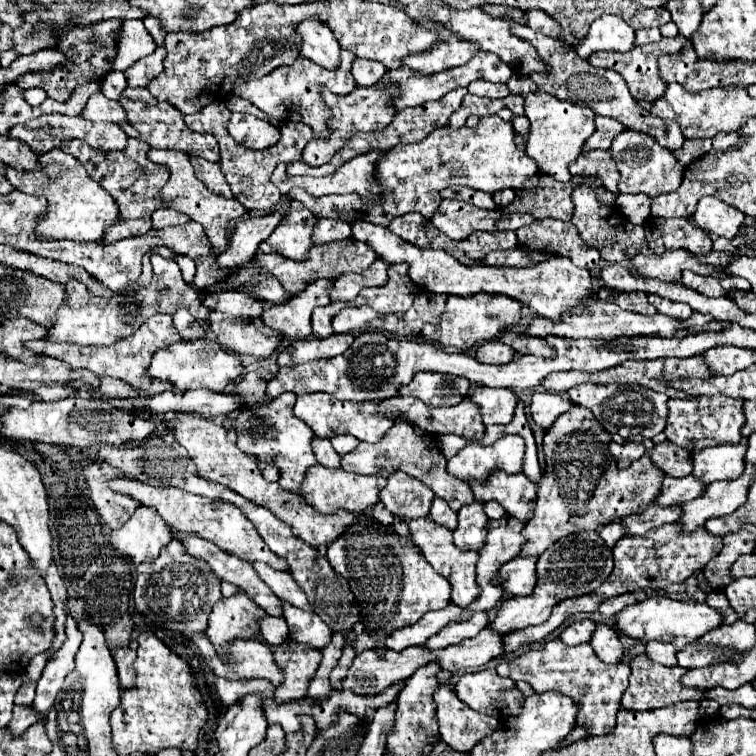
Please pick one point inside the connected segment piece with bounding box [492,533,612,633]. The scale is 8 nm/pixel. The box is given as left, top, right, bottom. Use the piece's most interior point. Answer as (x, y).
(576, 565)

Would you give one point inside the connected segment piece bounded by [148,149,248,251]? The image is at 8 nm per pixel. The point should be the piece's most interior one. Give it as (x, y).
(183, 192)

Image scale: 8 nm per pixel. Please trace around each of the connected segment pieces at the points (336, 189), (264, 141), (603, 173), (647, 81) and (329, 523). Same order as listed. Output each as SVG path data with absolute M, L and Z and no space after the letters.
M370 151L370 153L364 153L364 155L358 155L350 161L346 161L342 167L338 167L332 175L328 177L294 177L294 175L288 175L286 167L288 163L278 163L270 181L280 189L282 195L288 195L290 189L294 187L302 187L306 193L310 193L312 197L322 197L322 195L340 195L340 193L360 193L366 201L370 201L372 197L378 197L380 189L376 187L376 183L372 183L372 171L374 171L374 163L378 159L378 151Z
M232 113L232 119L228 121L228 133L236 143L248 149L266 149L280 139L280 131L274 125L244 113Z
M602 149L586 151L574 163L570 163L568 169L570 169L572 175L600 175L604 179L604 187L608 191L612 191L614 195L620 193L618 191L620 173L614 165L610 151L602 151Z
M676 35L674 39L660 39L658 43L650 43L650 45L642 45L642 47L634 47L630 49L628 53L598 53L598 55L590 55L590 63L594 67L600 67L600 69L612 69L616 73L620 73L632 93L634 99L644 99L644 101L654 101L658 99L660 95L664 95L668 83L660 77L660 71L658 71L658 57L660 55L676 55L676 53L682 53L684 47L690 43L688 37L684 35Z
M176 413L174 425L172 425L172 435L182 447L186 447L190 459L196 465L198 477L220 483L220 485L228 487L230 491L246 497L248 501L270 509L278 519L288 523L300 539L304 539L312 547L332 543L332 539L336 539L342 533L342 527L348 527L350 523L354 523L354 515L348 511L338 509L334 513L324 515L324 513L316 511L312 505L308 505L298 493L284 491L282 487L278 487L278 483L266 481L262 477L260 469L256 467L256 461L252 457L248 457L246 453L242 453L234 443L228 441L226 427L214 423L208 417L202 417L196 413Z

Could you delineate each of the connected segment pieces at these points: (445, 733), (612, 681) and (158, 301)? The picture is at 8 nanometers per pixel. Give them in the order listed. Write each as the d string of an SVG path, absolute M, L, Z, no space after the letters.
M444 683L434 691L434 705L442 741L460 753L468 753L478 741L498 729L496 717L466 707Z
M560 639L554 641L546 641L542 645L538 645L536 649L530 649L522 655L516 657L506 657L496 665L496 673L500 677L506 677L516 681L532 681L532 687L536 693L544 693L544 691L560 691L564 695L568 695L572 701L576 701L578 705L578 713L576 713L576 727L582 727L588 737L596 737L596 735L606 735L612 733L616 727L616 709L620 707L620 697L628 687L628 677L630 677L630 667L626 663L602 663L602 659L598 659L598 655L594 655L594 649L590 647L590 643L580 643L576 647L568 647L564 645Z
M154 253L152 267L154 267L152 285L140 289L136 295L114 295L112 299L102 299L102 297L90 295L86 291L86 287L82 287L82 283L78 283L78 281L68 283L66 299L64 299L62 307L58 309L56 323L48 329L44 339L68 341L68 343L76 343L76 345L106 345L106 343L114 343L114 339L134 333L146 319L150 319L156 313L174 313L176 309L188 307L188 311L194 317L200 317L200 319L206 317L206 313L202 315L202 311L206 311L206 307L200 303L200 299L198 299L200 295L190 285L184 283L182 271L176 261L164 259Z

